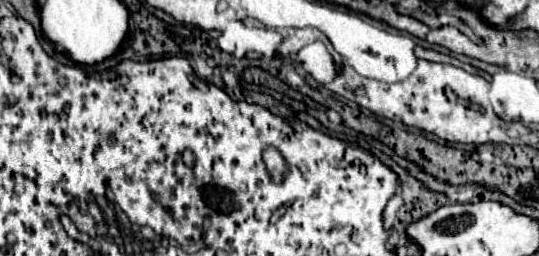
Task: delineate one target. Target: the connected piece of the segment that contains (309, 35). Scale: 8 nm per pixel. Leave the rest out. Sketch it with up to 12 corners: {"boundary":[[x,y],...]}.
{"boundary":[[281,29],[281,57],[297,53],[303,45],[325,39],[319,29]]}

